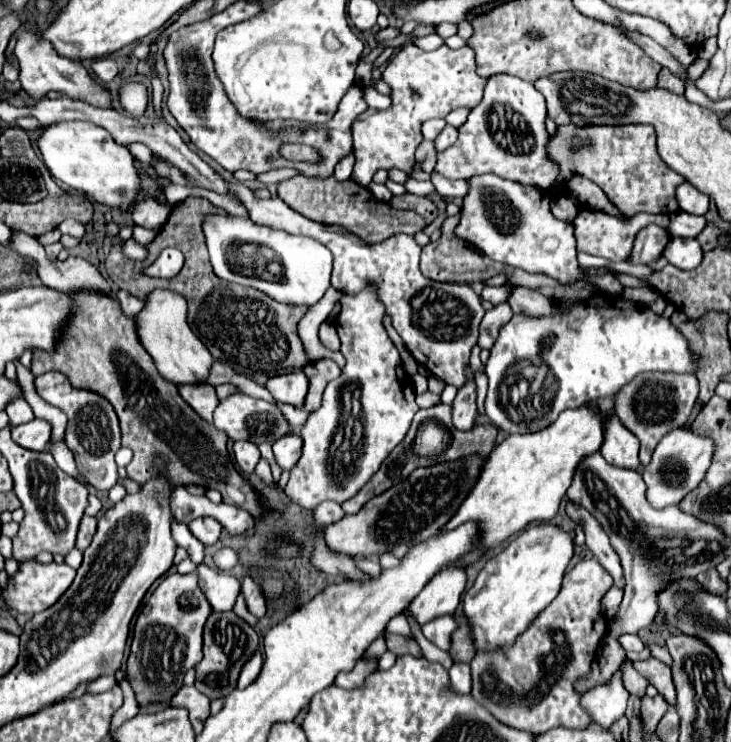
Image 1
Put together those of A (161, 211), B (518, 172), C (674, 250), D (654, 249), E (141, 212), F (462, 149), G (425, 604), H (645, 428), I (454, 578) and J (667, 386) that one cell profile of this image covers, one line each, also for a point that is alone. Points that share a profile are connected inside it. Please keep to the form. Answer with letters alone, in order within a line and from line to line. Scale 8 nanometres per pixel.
A E
B F
C
D
G I
H J

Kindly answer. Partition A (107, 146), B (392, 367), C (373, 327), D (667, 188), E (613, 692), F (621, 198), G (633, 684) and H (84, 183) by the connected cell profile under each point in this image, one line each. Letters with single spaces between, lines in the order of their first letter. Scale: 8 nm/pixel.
A H
B C
D F
E
G

